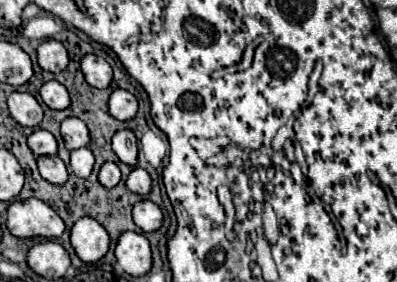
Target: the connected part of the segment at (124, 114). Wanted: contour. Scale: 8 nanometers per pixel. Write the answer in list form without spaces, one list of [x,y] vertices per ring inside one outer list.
[[[114,89],[108,105],[110,105],[110,115],[116,117],[118,121],[130,121],[138,113],[136,97],[132,93],[128,93],[126,89]]]

